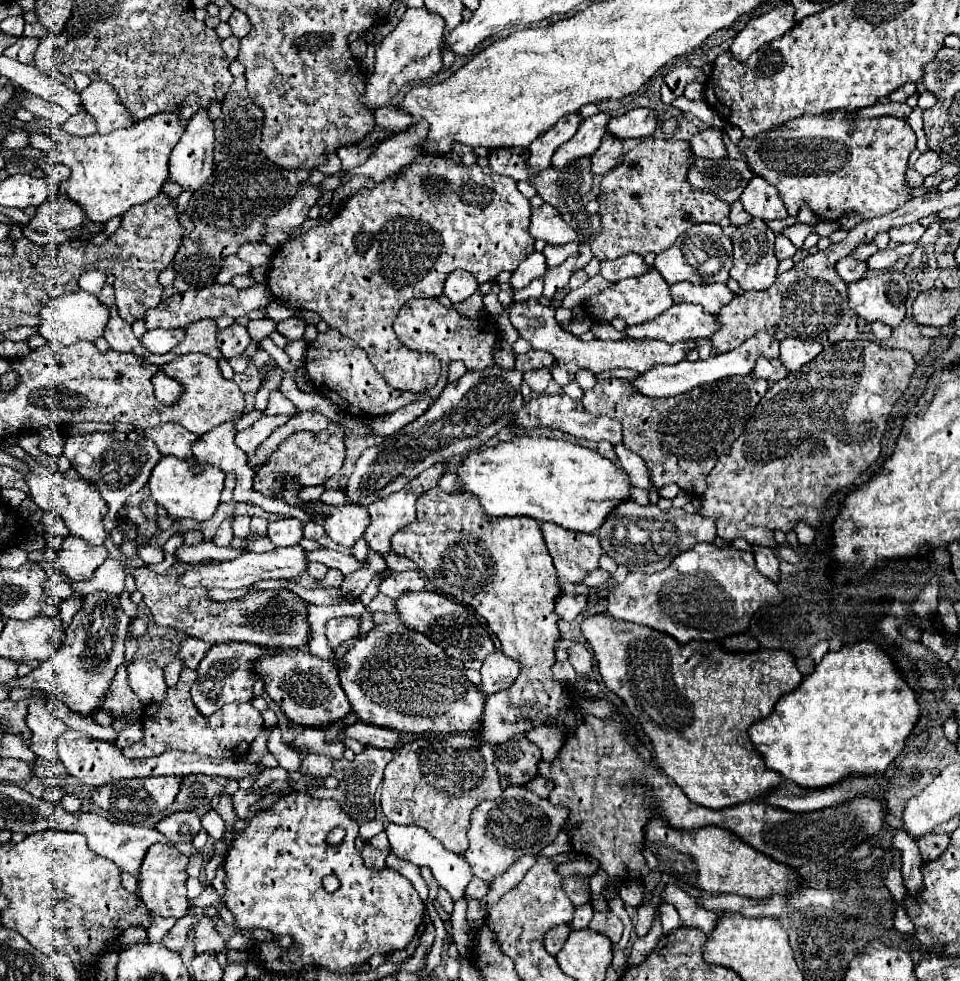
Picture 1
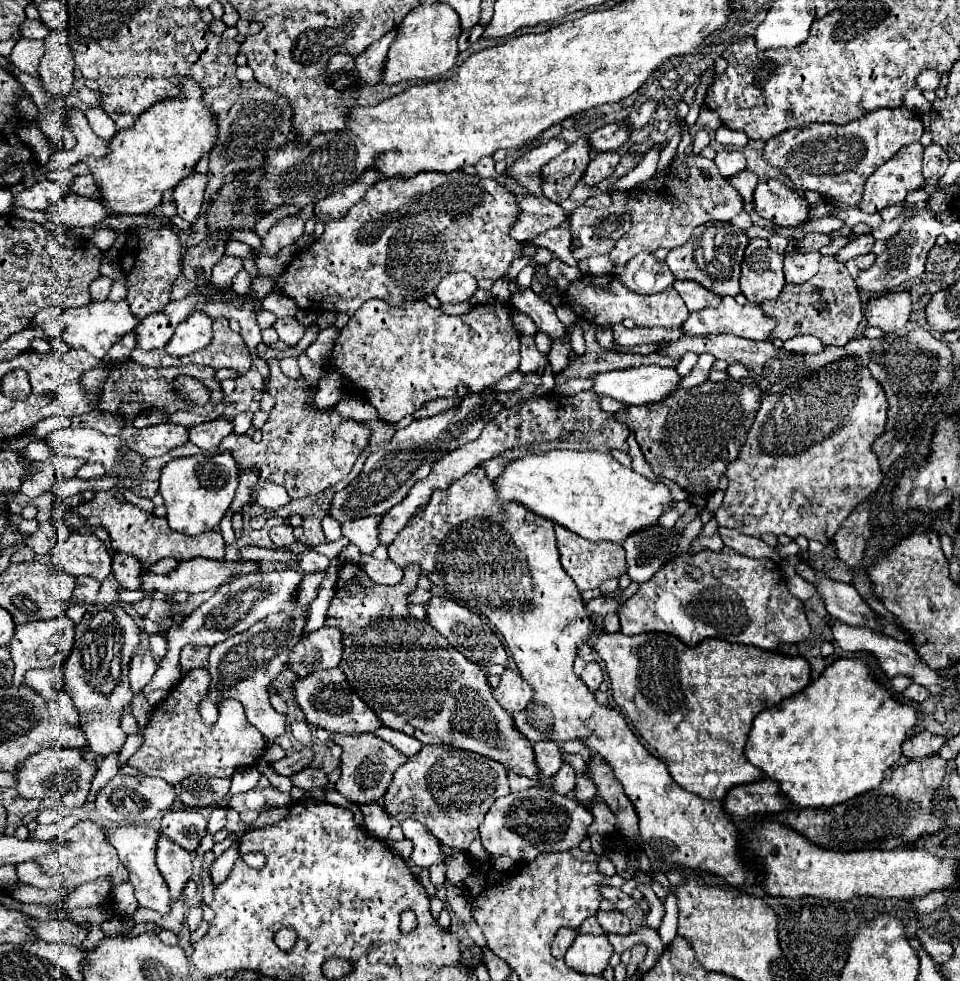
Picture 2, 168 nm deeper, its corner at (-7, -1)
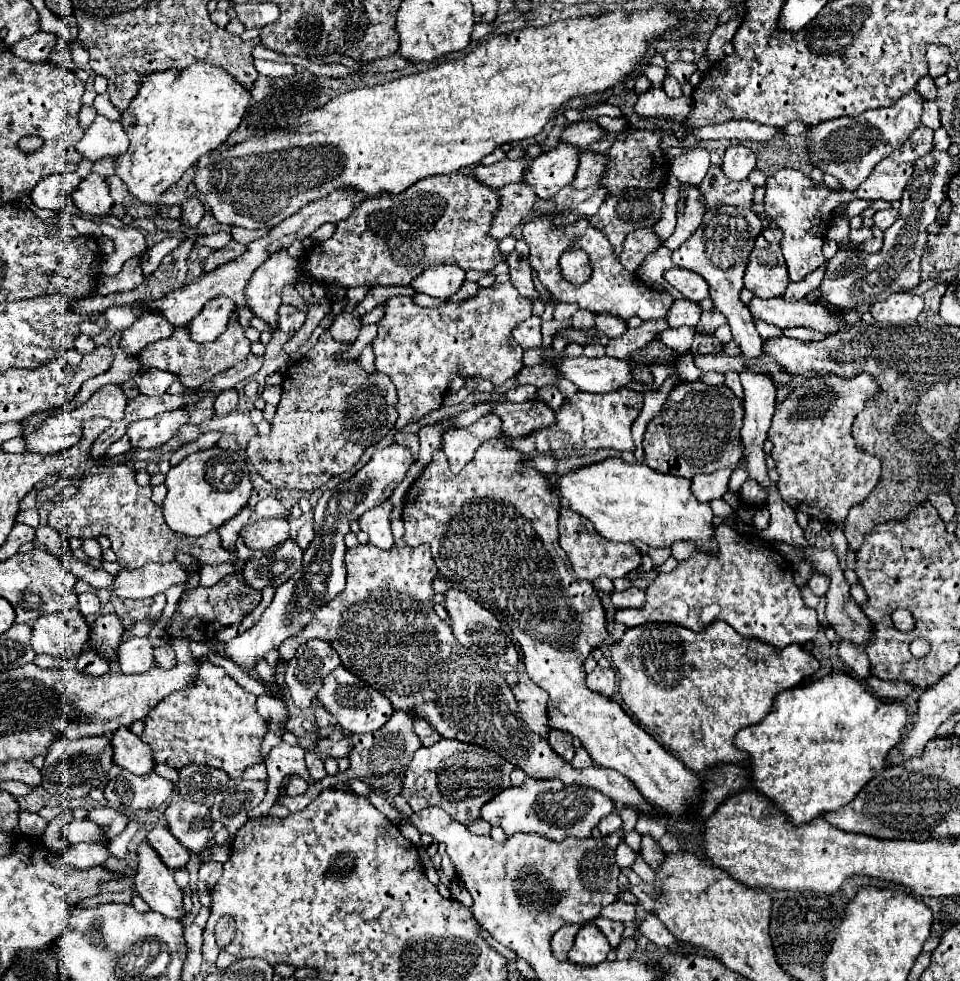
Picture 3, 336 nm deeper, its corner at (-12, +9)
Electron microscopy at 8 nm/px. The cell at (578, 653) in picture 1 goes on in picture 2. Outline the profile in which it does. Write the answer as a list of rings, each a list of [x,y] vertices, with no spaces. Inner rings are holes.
[[[587,663],[587,667],[581,673],[581,679],[589,687],[589,691],[595,693],[599,689],[601,681],[603,681],[603,669],[601,669],[601,665],[599,663]]]

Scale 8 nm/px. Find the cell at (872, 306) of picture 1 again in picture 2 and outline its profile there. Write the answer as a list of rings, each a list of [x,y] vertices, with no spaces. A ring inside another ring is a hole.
[[[907,291],[889,293],[885,297],[871,299],[865,311],[867,323],[879,327],[885,333],[893,333],[905,327],[909,315],[911,315],[911,297]]]

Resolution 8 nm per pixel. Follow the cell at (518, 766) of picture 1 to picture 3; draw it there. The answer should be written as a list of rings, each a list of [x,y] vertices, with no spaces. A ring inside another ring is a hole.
[[[550,731],[548,733],[548,743],[550,747],[564,759],[564,761],[570,761],[574,757],[574,747],[572,747],[572,737],[566,735],[564,731]]]

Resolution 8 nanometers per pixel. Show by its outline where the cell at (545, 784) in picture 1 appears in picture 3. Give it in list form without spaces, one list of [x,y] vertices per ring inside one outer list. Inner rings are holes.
[[[580,747],[580,749],[576,749],[576,755],[574,755],[574,759],[570,761],[570,765],[576,767],[576,769],[584,769],[584,767],[590,767],[590,765],[594,765],[594,763],[592,763],[588,751],[586,751],[584,747]]]

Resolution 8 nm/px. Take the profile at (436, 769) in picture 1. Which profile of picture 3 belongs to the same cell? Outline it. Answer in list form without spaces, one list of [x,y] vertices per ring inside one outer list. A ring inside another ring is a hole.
[[[442,737],[438,743],[420,747],[414,753],[412,763],[404,773],[400,795],[408,801],[414,813],[436,805],[458,823],[468,825],[480,819],[480,809],[484,803],[510,785],[512,771],[514,765],[510,761],[502,759],[494,751],[486,751],[486,747]]]

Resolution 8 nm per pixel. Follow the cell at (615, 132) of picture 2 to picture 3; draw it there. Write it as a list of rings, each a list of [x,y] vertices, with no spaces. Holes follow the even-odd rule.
[[[596,121],[574,123],[574,125],[566,127],[566,131],[562,133],[562,141],[572,143],[576,147],[590,147],[604,137],[606,137],[606,131]]]

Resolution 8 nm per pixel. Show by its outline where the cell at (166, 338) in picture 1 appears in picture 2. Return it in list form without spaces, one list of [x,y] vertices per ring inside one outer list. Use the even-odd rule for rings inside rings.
[[[195,311],[175,331],[173,339],[165,347],[169,355],[189,355],[205,349],[213,339],[213,319]]]

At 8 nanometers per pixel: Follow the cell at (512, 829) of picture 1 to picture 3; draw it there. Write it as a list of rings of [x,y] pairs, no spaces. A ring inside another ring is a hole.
[[[528,777],[518,787],[508,787],[482,807],[482,819],[490,825],[498,825],[506,835],[514,833],[538,833],[552,841],[564,841],[568,837],[588,839],[598,821],[610,815],[614,801],[588,787],[566,787],[558,779],[532,779]]]

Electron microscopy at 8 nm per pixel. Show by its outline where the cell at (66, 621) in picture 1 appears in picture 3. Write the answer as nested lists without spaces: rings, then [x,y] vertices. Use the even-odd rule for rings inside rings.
[[[86,539],[84,545],[82,545],[84,553],[90,557],[90,559],[98,559],[102,561],[102,549],[100,549],[100,543],[96,539]]]

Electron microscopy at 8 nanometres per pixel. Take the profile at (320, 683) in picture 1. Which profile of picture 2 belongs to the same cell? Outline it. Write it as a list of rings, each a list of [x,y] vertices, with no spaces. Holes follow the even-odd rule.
[[[339,667],[297,679],[293,687],[297,703],[301,705],[307,721],[315,727],[327,729],[331,733],[373,733],[381,727],[381,719],[373,713],[373,709],[369,709],[369,705],[365,705],[365,701],[361,701],[359,695],[353,693]]]

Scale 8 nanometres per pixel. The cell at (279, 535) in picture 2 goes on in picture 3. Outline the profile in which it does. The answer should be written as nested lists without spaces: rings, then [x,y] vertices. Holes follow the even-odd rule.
[[[260,519],[254,525],[246,525],[242,537],[252,549],[270,549],[290,539],[290,523],[286,519]]]

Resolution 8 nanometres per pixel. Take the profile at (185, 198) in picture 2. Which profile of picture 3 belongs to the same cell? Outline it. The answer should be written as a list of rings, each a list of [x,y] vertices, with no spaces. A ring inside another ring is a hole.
[[[190,195],[190,197],[184,201],[182,209],[184,209],[184,213],[182,213],[180,219],[182,219],[182,223],[184,223],[186,227],[196,227],[198,221],[204,217],[204,205],[202,205],[202,201],[200,201],[196,195]]]

